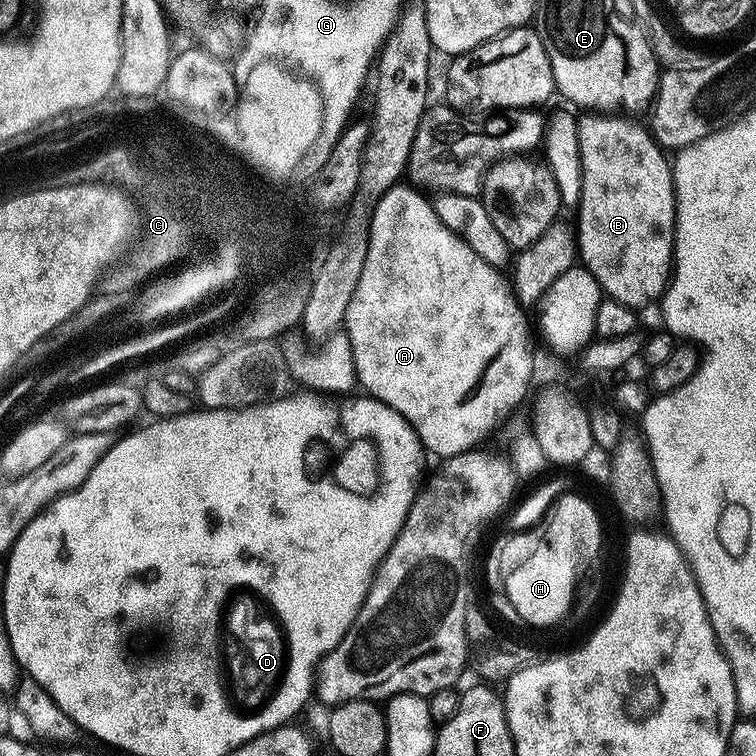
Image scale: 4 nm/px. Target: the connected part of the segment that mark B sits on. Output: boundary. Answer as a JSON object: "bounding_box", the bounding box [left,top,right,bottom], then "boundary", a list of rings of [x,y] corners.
{"bounding_box":[578,114,676,310],"boundary":[[[584,114],[578,120],[580,130],[580,161],[582,162],[582,190],[580,191],[580,232],[588,236],[588,261],[586,267],[590,275],[600,284],[601,293],[607,299],[616,300],[633,310],[641,310],[647,304],[661,299],[672,275],[674,245],[676,242],[676,187],[672,185],[672,164],[667,160],[660,146],[652,139],[651,131],[632,120],[623,120],[618,114]]]}

